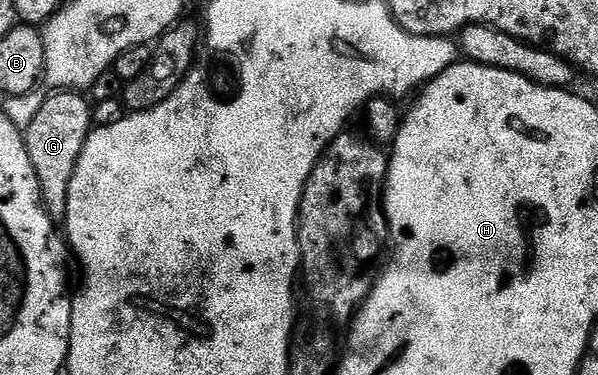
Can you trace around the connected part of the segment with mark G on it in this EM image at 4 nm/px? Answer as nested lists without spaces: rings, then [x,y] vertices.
[[[80,92],[49,93],[45,104],[38,110],[38,116],[22,131],[30,164],[34,164],[34,172],[38,176],[44,207],[54,220],[68,217],[70,180],[74,180],[78,160],[94,130],[92,107],[93,103]]]

